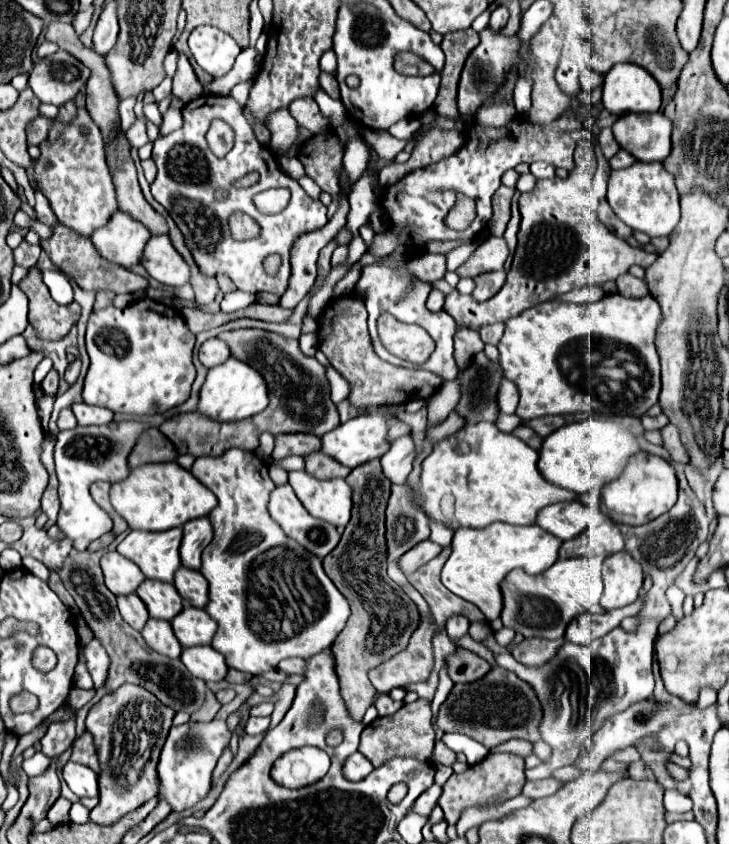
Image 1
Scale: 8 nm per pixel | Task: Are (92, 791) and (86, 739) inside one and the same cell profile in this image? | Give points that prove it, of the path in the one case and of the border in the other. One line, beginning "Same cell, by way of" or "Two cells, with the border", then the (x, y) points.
Two cells, with the border (71, 759), (73, 762), (78, 762), (79, 764), (83, 764), (83, 766), (91, 768), (91, 770), (93, 770), (93, 772), (96, 772), (98, 775)

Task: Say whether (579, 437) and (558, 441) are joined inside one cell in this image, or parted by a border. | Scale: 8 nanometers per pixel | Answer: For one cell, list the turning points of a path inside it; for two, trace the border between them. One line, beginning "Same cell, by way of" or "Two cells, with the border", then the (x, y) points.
Same cell, by way of (568, 442)

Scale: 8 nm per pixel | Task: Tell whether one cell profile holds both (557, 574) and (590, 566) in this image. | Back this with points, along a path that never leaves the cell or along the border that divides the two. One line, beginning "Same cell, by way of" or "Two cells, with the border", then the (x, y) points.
Same cell, by way of (558, 576)

